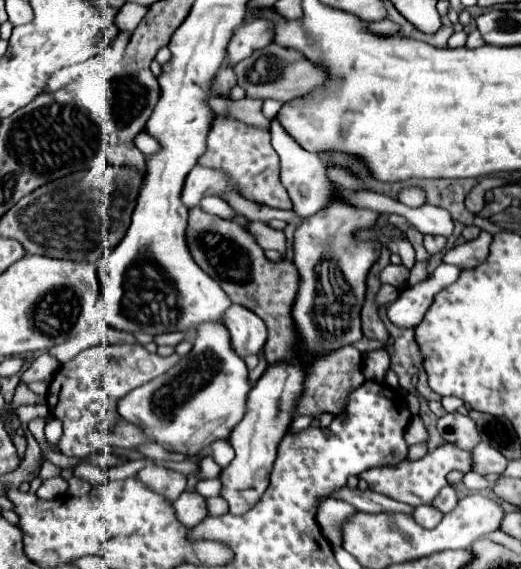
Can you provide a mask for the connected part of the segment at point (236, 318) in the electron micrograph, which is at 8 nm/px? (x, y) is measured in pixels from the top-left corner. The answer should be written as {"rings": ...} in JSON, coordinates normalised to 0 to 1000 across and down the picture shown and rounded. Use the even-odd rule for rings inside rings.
{"rings":[[[441,536],[430,550],[430,575],[441,585],[445,613],[457,627],[472,624],[495,624],[511,603],[511,571],[507,564],[476,547],[464,536]]]}

